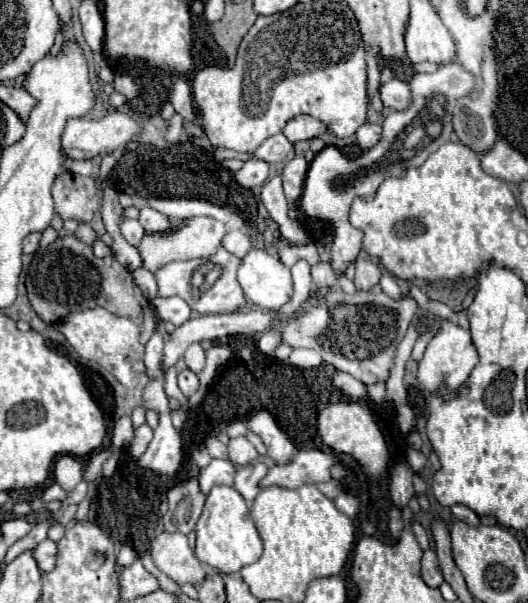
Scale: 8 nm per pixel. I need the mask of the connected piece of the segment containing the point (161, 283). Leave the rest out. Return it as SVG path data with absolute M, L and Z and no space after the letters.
M219 247L219 251L207 259L187 259L187 261L167 263L155 271L157 297L173 297L173 295L181 297L199 315L233 313L233 311L247 309L249 303L245 299L241 285L237 283L239 265L241 259L223 247Z

